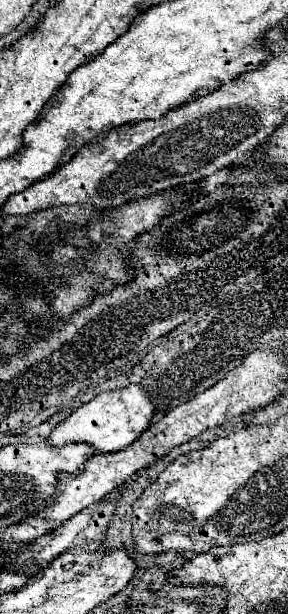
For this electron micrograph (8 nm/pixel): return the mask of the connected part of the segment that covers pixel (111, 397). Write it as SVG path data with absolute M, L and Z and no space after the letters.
M129 386L113 392L103 392L91 402L79 406L69 418L65 418L61 424L55 426L55 430L49 434L47 442L51 446L65 446L71 442L85 442L95 448L99 454L117 452L125 446L129 446L133 440L141 436L141 432L149 426L153 418L153 404L149 400L149 394L139 386Z

